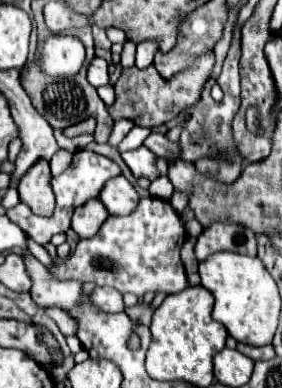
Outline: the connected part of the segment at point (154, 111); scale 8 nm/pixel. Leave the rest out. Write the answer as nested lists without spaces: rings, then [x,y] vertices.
[[[206,53],[196,61],[192,69],[186,69],[182,73],[176,73],[172,79],[164,81],[154,67],[148,69],[138,69],[138,67],[126,67],[120,73],[120,79],[116,81],[116,103],[109,108],[109,114],[114,121],[118,119],[130,119],[140,127],[158,127],[164,125],[166,121],[178,117],[182,111],[190,109],[198,99],[204,83],[210,77],[210,71],[214,67],[214,55]]]

